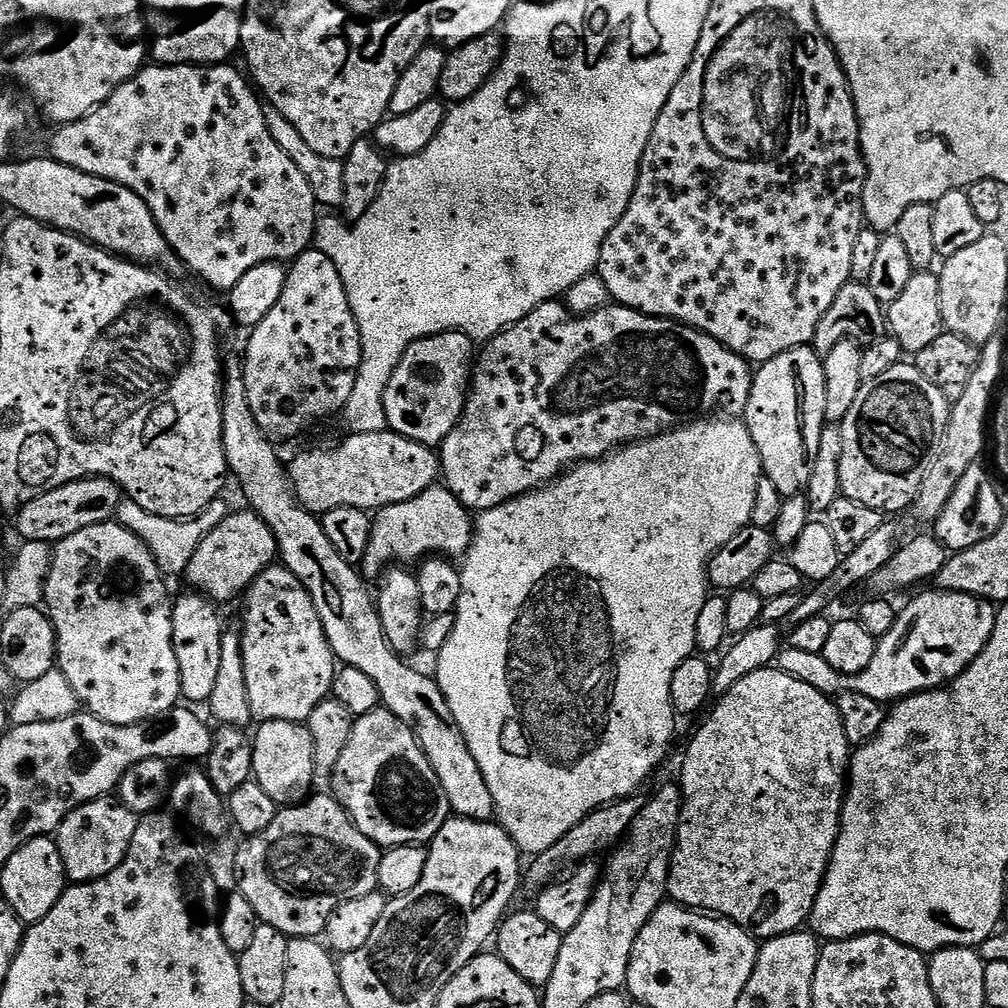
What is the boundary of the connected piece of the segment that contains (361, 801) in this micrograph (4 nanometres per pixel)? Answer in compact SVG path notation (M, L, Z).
M383 706L359 717L353 723L350 742L346 742L346 750L342 750L338 766L334 766L330 783L331 795L348 812L358 830L362 830L366 838L370 838L384 850L403 844L427 845L450 818L446 790L442 790L442 782L438 782L438 774L434 774L434 766L430 766L426 754L420 749L416 735Z

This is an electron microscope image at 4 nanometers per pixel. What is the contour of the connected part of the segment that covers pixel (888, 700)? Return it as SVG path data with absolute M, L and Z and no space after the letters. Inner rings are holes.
M921 591L905 608L899 609L890 634L879 637L876 653L866 670L857 676L833 675L833 693L857 692L888 706L919 692L931 692L958 679L982 654L994 634L997 605L970 594Z

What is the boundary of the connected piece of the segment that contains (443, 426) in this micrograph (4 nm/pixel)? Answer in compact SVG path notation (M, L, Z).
M443 332L414 342L398 362L384 391L389 429L419 444L443 444L464 413L473 367L474 341L466 334Z

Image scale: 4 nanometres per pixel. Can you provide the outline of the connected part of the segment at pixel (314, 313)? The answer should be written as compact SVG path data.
M313 246L307 252L291 261L288 268L286 286L282 290L282 298L278 298L274 310L270 310L270 314L266 314L266 318L262 318L262 322L258 322L258 326L251 329L249 336L252 337L248 340L248 349L242 352L246 398L250 398L250 410L254 410L254 418L258 422L258 426L262 426L262 430L269 440L273 442L292 440L295 436L302 435L307 428L312 428L315 424L320 424L323 420L330 419L335 412L336 415L343 413L344 407L348 404L350 394L354 390L354 382L358 378L358 366L362 362L362 342L360 341L358 322L354 318L354 310L350 310L350 298L346 298L346 286L342 286L342 278L338 274L334 262L330 262L330 258L326 258L326 254L322 254Z

